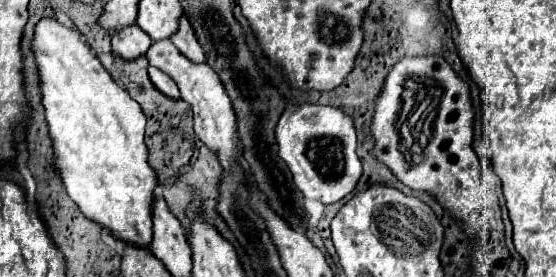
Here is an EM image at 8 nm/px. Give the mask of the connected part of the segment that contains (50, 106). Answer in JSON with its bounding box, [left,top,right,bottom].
[34,18,158,248]

